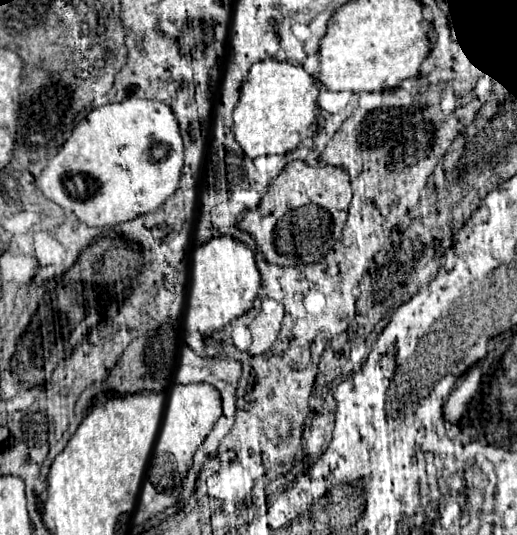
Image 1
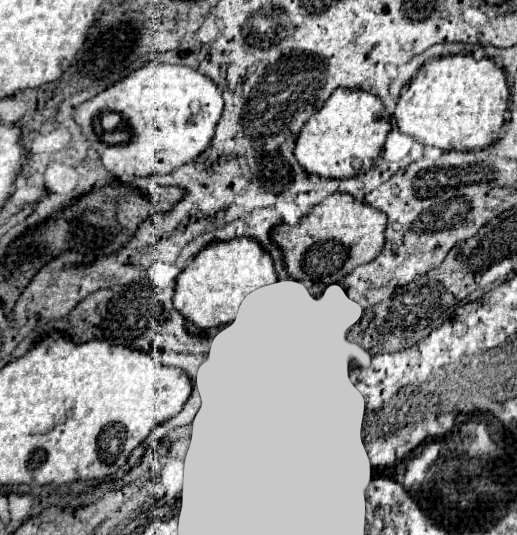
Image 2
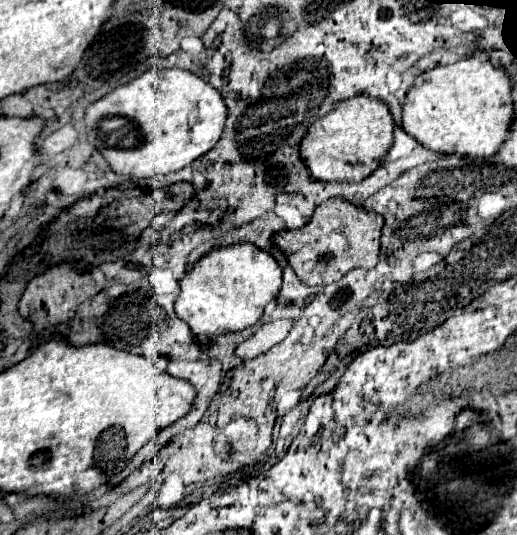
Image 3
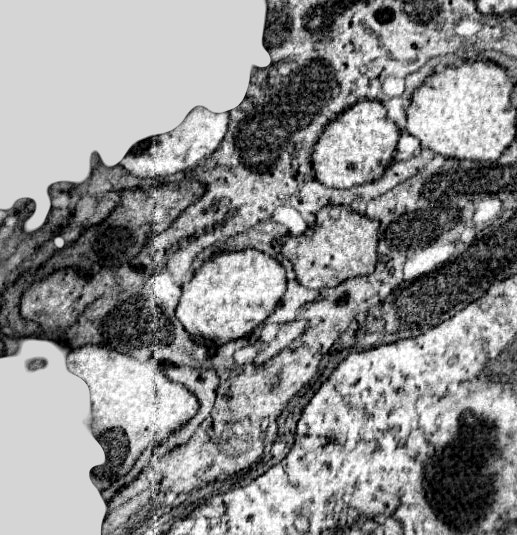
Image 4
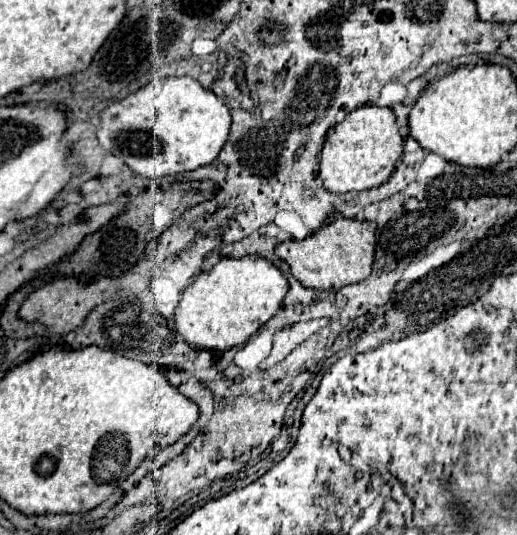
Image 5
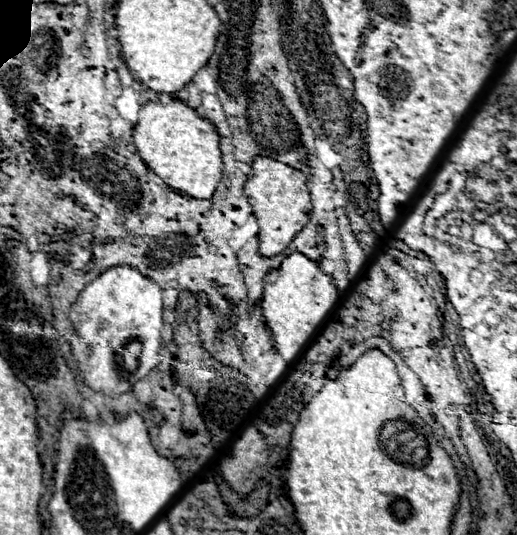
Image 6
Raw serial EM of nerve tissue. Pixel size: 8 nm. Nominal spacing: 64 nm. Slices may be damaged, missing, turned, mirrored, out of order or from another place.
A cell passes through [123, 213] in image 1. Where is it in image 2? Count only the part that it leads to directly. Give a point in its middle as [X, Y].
[169, 113]

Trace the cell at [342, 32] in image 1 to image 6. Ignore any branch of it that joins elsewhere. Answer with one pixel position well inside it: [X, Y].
[166, 28]

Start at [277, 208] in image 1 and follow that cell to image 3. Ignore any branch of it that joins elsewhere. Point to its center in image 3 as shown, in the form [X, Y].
[341, 236]

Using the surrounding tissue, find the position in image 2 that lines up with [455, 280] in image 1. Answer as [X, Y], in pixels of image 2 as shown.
[446, 348]

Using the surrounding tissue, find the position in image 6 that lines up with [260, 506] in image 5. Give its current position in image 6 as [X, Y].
[480, 308]

